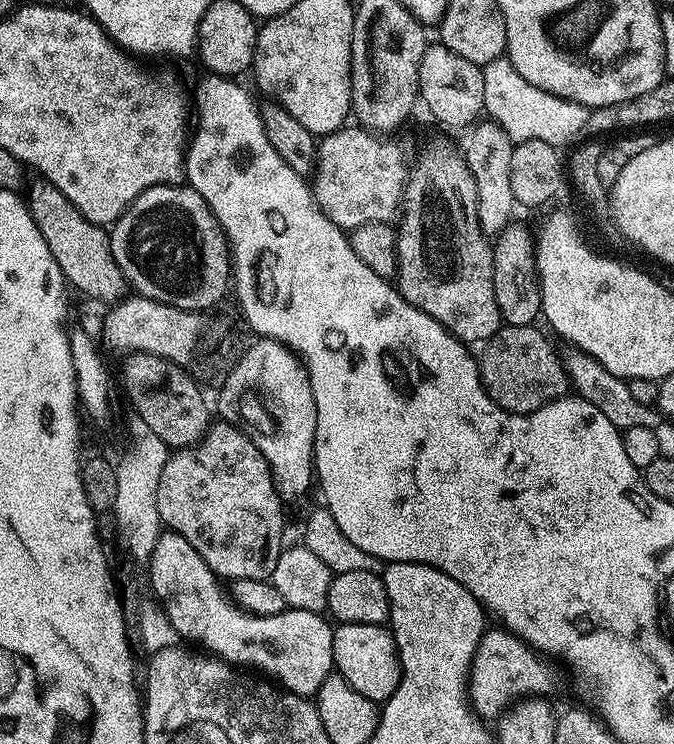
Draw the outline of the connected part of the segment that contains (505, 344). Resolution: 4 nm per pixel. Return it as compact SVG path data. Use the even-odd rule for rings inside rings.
M535 323L504 324L490 339L483 341L481 352L478 352L480 380L485 394L499 408L517 412L520 416L526 416L570 392L561 359L552 354L547 340L536 327Z

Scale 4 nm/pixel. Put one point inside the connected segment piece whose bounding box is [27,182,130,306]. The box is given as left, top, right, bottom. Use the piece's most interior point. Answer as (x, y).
(83, 249)

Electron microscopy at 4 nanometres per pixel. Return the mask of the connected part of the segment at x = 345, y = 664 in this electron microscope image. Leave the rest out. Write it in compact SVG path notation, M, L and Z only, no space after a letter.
M340 624L332 633L332 662L335 671L358 694L377 702L389 700L400 684L400 653L391 631L379 624Z

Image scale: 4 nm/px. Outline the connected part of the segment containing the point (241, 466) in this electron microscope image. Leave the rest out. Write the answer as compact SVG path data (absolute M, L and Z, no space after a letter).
M216 422L216 425L214 424L195 442L183 448L175 449L169 455L166 466L162 466L162 478L158 482L158 490L156 491L161 525L169 532L182 534L182 538L186 538L186 542L190 542L190 546L194 546L194 550L198 552L202 562L206 562L206 566L211 572L215 572L217 577L224 579L225 576L225 581L228 582L233 580L268 580L270 576L270 562L275 562L280 557L282 551L280 539L284 536L284 508L280 505L282 497L276 491L276 483L272 481L272 467L266 462L266 458L258 450L258 446L254 446L251 438L237 425L227 422Z

